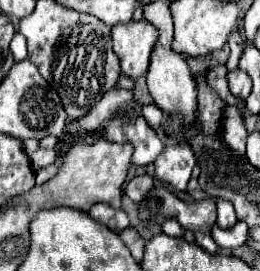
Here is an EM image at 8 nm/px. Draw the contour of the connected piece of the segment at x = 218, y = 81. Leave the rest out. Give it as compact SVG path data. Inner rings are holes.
M216 66L216 68L210 68L208 70L208 76L206 76L206 82L210 86L210 90L214 90L222 100L226 100L228 106L236 106L236 108L242 108L244 106L244 100L236 100L236 96L232 96L228 90L228 82L226 82L226 66Z

